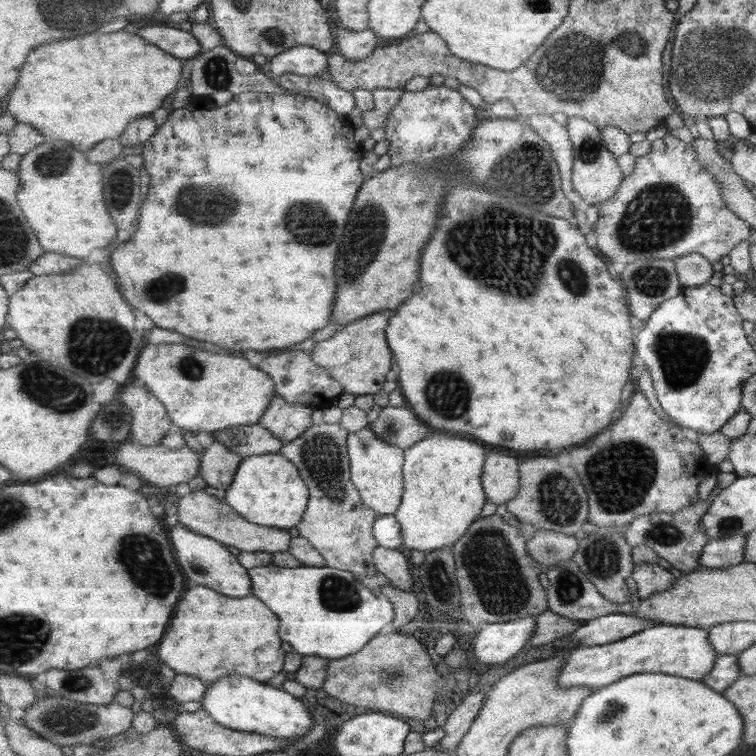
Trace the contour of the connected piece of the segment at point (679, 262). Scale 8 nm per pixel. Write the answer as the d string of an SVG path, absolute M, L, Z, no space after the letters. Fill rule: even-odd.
M690 252L672 259L677 280L682 287L695 287L708 282L711 263L700 254Z

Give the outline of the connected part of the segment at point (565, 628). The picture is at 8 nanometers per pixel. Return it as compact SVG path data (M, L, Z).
M548 608L534 616L534 630L526 640L529 646L547 644L556 638L560 639L573 632L583 624L583 620L573 620L560 614L553 614Z

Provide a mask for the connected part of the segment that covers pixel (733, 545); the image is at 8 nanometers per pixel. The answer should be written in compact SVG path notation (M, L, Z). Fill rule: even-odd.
M737 532L733 536L715 540L709 539L698 557L698 564L704 568L725 568L743 561L745 538Z

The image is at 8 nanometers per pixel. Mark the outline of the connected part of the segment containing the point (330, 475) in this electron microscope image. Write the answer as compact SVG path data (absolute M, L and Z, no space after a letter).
M321 422L308 428L298 439L286 442L280 453L286 456L298 468L299 474L310 488L310 502L307 512L301 520L299 535L307 538L311 545L325 558L325 563L331 568L347 569L358 577L375 576L378 568L374 563L374 553L379 546L375 539L374 526L379 517L362 499L359 489L354 485L350 471L350 452L348 451L348 436L350 432L340 423L327 424Z

